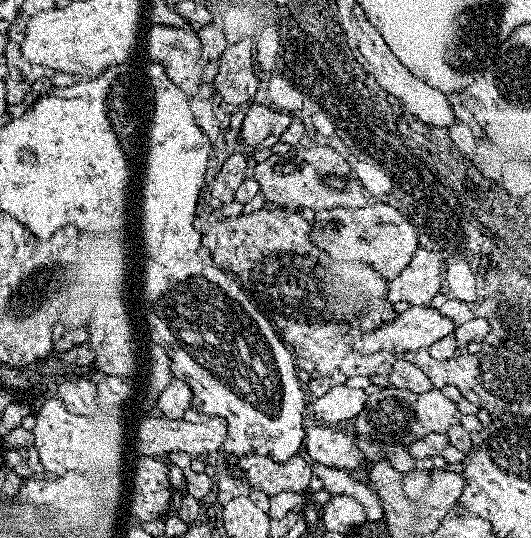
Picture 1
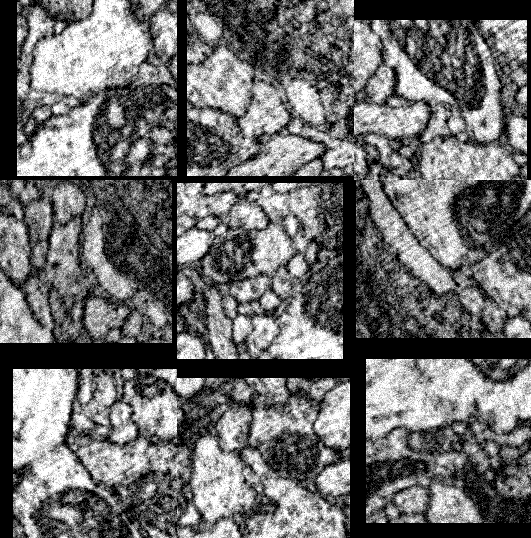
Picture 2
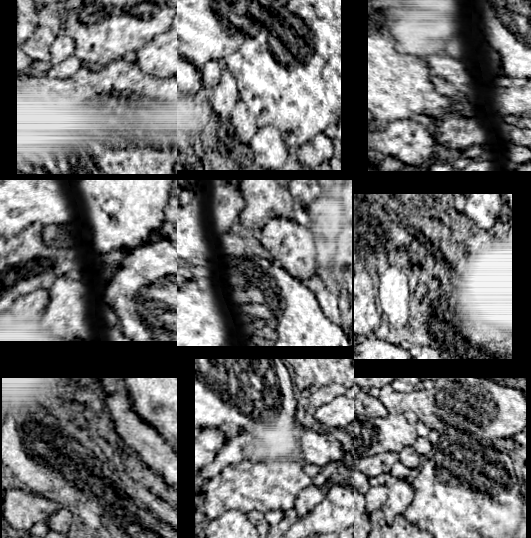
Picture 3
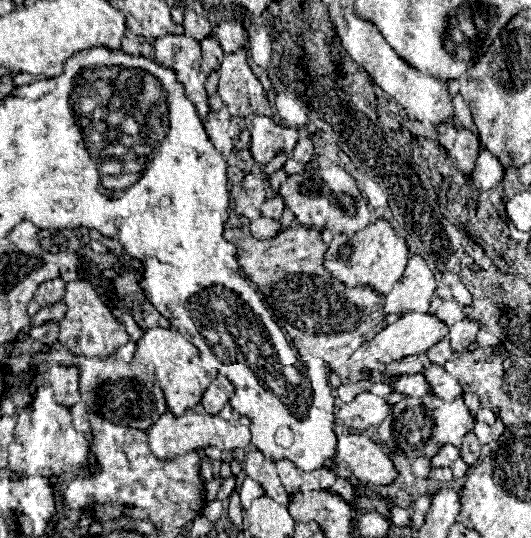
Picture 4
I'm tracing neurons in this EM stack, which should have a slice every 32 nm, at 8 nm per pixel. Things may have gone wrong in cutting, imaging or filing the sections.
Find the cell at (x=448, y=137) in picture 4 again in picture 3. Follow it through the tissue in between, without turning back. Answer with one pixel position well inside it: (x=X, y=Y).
(x=225, y=96)

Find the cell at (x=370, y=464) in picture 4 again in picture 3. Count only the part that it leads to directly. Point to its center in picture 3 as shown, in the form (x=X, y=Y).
(x=319, y=448)

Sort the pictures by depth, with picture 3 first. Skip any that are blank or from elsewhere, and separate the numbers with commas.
3, 2, 1, 4

